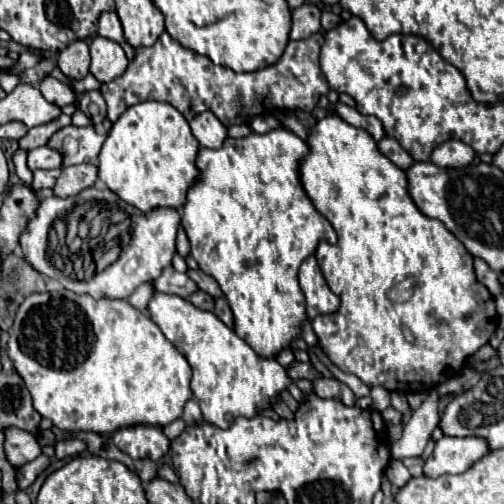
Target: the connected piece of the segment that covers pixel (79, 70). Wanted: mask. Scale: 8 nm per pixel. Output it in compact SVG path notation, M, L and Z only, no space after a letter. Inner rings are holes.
M71 41L57 59L57 65L65 77L83 79L89 73L89 45L87 41Z

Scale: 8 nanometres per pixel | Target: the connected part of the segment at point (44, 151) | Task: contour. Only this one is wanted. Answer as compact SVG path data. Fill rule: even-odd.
M37 147L29 151L29 159L27 165L31 171L35 169L57 169L61 167L61 153L57 153L57 149L49 149L49 147Z

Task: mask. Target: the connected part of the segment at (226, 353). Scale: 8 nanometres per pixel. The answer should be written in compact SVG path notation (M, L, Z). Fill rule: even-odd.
M153 293L147 303L147 311L151 321L189 361L193 369L193 395L211 425L227 429L237 417L255 417L259 409L271 407L271 401L293 383L275 359L259 357L215 313L197 309L183 297Z

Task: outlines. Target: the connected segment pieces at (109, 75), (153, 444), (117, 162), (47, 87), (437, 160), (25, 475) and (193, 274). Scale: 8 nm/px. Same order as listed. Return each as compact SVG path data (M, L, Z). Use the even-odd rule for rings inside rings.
M93 37L91 41L91 75L99 83L107 83L117 79L127 69L127 55L121 49L119 43L105 39L105 37Z
M133 425L113 433L113 443L133 459L159 461L169 451L169 439L161 427Z
M143 101L129 107L111 127L97 159L99 179L123 201L143 213L153 209L177 209L187 201L187 191L195 185L199 173L195 157L199 143L193 137L187 119L169 103Z
M45 77L41 81L41 85L39 85L39 91L49 103L55 103L59 107L65 107L69 103L77 103L79 97L81 97L81 93L77 93L67 83L63 83L63 81L55 79L55 77Z
M445 141L431 153L431 161L437 167L465 167L473 161L475 151L463 141Z
M39 455L39 457L33 459L31 463L19 467L19 469L17 469L17 485L19 485L19 489L27 489L27 487L35 481L35 477L37 477L47 465L49 465L49 457L47 457L47 455Z
M187 271L189 273L189 277L199 285L199 289L201 291L205 291L205 293L209 293L209 295L213 295L213 297L225 297L223 293L221 293L221 287L217 285L217 281L213 279L213 277L209 277L207 273L203 273L203 271Z

